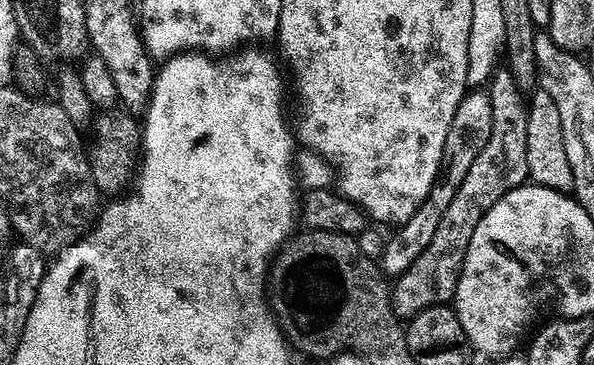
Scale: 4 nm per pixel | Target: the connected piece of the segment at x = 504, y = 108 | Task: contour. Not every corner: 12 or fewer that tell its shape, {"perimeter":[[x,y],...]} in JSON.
{"perimeter":[[492,73],[493,128],[425,252],[394,279],[400,319],[454,299],[469,240],[528,181],[527,106]]}

